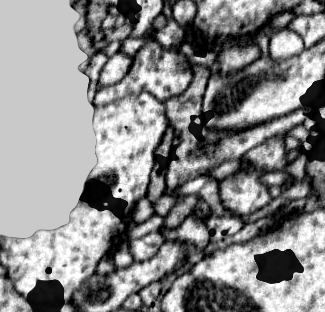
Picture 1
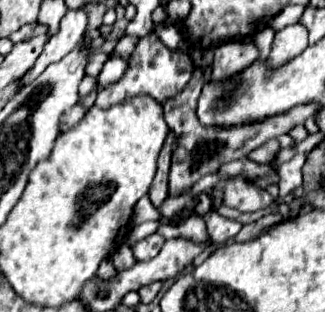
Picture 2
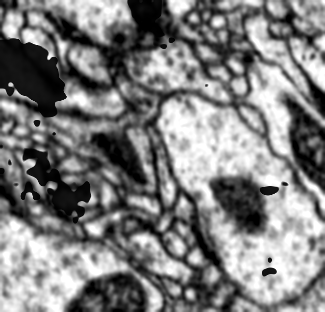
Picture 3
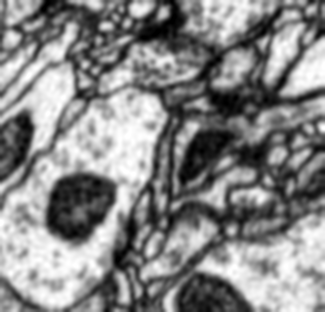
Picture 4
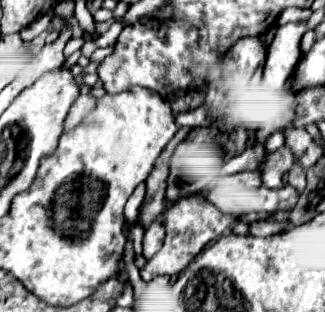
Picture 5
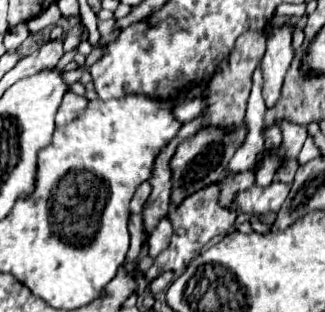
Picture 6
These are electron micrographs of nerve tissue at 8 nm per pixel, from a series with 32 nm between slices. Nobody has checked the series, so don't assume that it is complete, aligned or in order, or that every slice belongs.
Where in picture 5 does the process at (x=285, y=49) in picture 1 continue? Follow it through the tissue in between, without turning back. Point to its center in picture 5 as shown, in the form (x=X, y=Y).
(x=285, y=51)

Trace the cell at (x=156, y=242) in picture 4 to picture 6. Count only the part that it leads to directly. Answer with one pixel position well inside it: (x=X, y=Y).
(x=161, y=239)

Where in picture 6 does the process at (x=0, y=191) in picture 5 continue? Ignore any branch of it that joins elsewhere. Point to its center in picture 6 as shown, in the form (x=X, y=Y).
(x=22, y=118)

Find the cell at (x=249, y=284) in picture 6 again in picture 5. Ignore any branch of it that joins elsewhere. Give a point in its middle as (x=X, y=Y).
(x=248, y=293)

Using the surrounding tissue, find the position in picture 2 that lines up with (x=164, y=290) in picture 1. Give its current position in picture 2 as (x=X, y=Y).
(x=164, y=293)

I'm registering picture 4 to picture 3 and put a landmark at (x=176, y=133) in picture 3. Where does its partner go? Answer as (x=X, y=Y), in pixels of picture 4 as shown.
(x=146, y=124)

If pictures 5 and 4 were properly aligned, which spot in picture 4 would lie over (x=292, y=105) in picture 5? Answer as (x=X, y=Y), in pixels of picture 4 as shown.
(x=293, y=106)

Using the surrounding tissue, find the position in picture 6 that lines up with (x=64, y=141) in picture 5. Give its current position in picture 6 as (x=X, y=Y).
(x=56, y=135)

